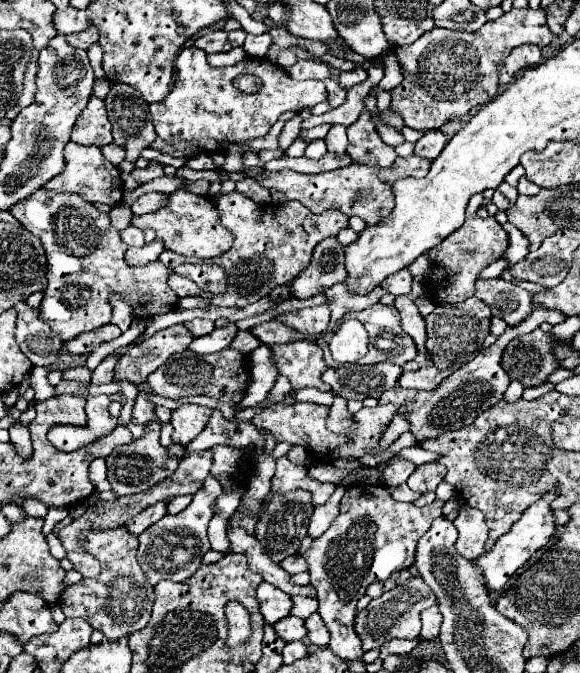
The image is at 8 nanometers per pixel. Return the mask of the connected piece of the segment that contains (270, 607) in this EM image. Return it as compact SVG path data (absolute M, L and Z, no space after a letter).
M262 582L258 586L258 604L266 624L276 624L280 618L288 616L292 608L290 596L286 592L280 592L280 588L268 582Z

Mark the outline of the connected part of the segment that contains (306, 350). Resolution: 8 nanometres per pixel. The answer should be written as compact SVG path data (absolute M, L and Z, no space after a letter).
M292 342L282 346L272 346L276 356L278 372L286 374L292 388L300 390L306 386L314 386L318 390L328 390L328 384L320 380L320 374L326 370L322 350L316 342Z

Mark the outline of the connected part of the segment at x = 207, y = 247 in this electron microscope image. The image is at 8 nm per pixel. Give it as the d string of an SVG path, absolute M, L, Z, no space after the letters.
M176 190L168 198L168 204L152 214L132 216L132 226L140 228L140 230L152 228L156 232L156 238L160 238L168 250L174 250L184 256L214 258L214 256L228 252L228 248L232 248L232 236L226 228L220 226L218 212L214 208L212 198L192 194L186 190Z

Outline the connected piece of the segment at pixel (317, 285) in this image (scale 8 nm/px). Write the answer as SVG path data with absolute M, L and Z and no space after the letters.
M328 236L322 240L314 252L308 268L296 276L290 292L296 298L310 298L318 292L326 292L332 284L344 282L348 278L348 270L344 268L344 246L336 236Z

